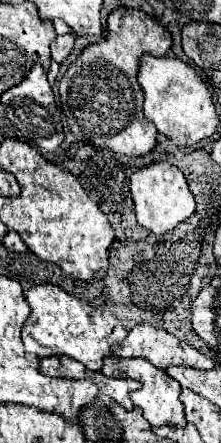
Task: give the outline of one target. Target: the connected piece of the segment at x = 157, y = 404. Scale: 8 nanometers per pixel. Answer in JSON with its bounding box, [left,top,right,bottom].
[101,357,187,427]

